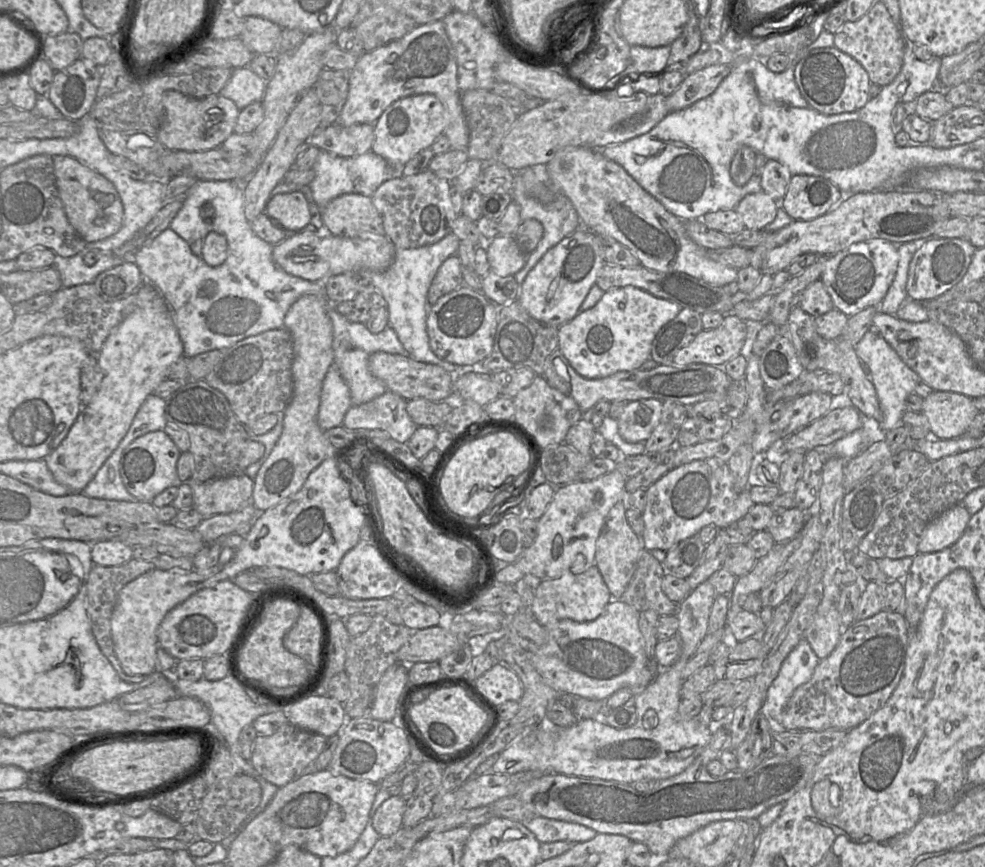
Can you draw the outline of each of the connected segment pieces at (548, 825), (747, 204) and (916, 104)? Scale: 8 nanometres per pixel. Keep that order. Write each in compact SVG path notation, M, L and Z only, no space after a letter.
M546 817L521 822L541 843L567 841L570 843L585 842L594 838L597 832L585 825L556 820Z
M761 190L747 194L735 210L747 229L764 230L776 218L778 208L779 202Z
M934 88L911 102L903 104L907 115L916 115L927 121L934 121L949 113L954 107L948 102L944 90Z

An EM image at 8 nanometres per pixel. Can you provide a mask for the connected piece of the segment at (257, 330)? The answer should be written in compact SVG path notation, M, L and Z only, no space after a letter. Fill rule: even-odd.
M198 180L185 193L183 205L170 227L134 253L134 263L139 267L142 276L160 291L171 309L184 346L184 356L194 357L211 350L229 348L250 336L284 328L287 312L300 297L314 294L326 298L327 279L309 281L286 273L273 260L273 246L259 238L251 229L244 214L244 191L241 181ZM212 231L223 234L228 242L227 258L217 267L209 266L195 255L188 243L204 241Z

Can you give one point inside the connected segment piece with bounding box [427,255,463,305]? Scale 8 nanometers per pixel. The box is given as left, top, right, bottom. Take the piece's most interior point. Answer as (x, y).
(449, 277)

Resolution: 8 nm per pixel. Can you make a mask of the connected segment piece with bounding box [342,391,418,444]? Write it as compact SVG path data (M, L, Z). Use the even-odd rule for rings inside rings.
M391 391L361 405L352 406L342 426L349 431L382 430L399 443L408 443L418 426L410 418L407 400Z

